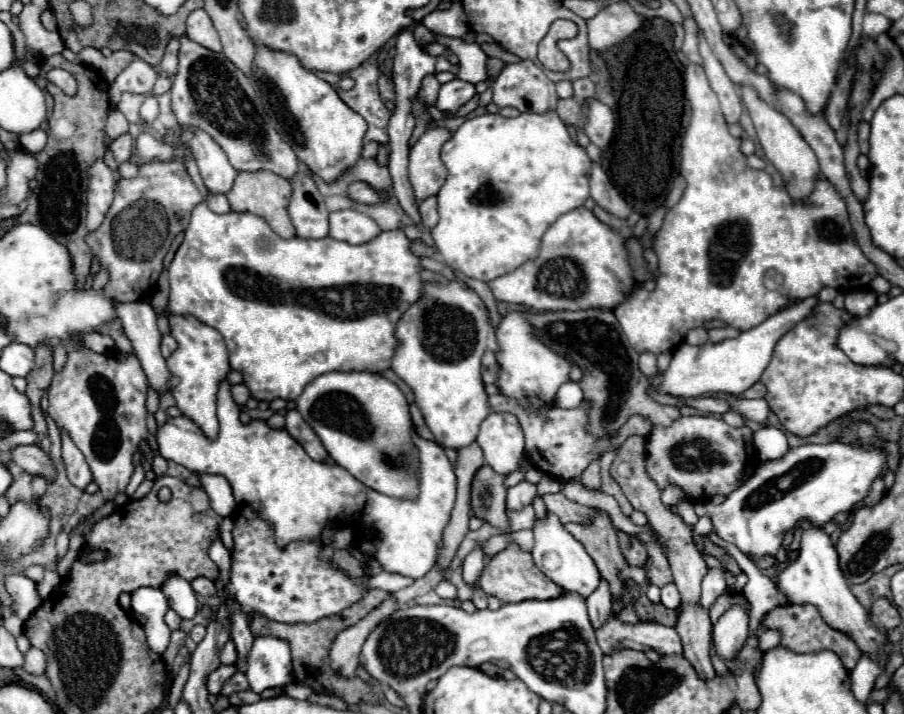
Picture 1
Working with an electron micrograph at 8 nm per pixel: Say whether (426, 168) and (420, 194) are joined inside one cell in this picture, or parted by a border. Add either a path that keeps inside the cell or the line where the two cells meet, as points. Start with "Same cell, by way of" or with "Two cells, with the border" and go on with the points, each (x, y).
Same cell, by way of (421, 179)

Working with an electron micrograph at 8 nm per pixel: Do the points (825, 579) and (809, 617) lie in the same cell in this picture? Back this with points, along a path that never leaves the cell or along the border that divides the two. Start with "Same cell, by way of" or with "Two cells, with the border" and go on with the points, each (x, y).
Two cells, with the border (789, 605), (812, 604), (819, 611), (821, 618), (833, 630), (838, 630), (853, 640), (859, 647), (862, 655)

